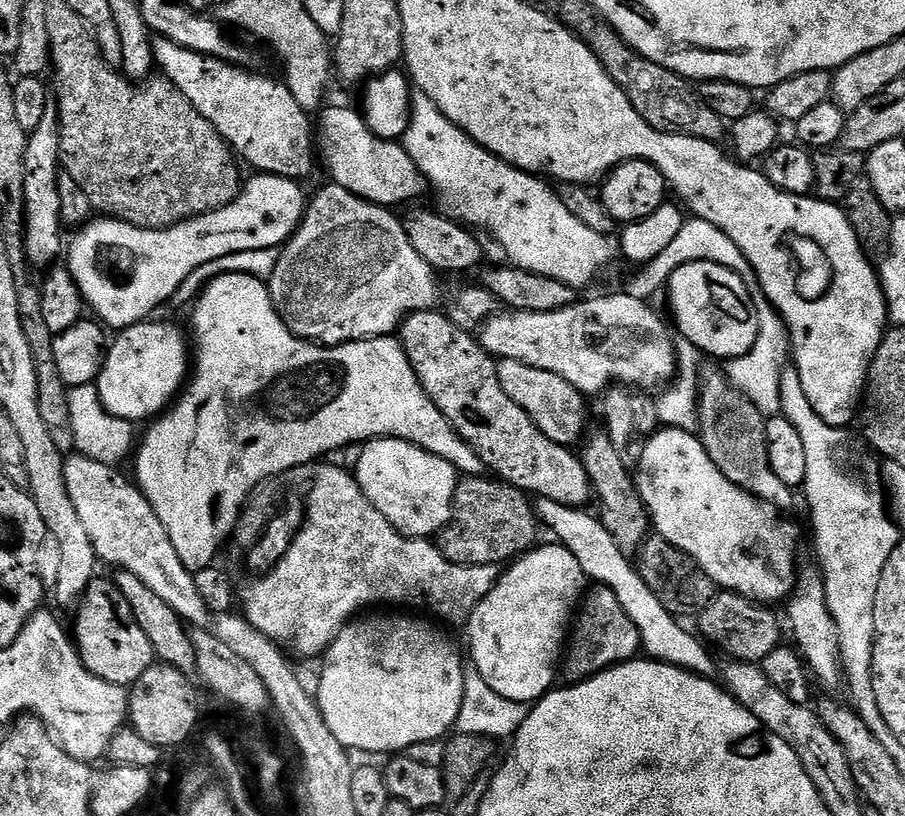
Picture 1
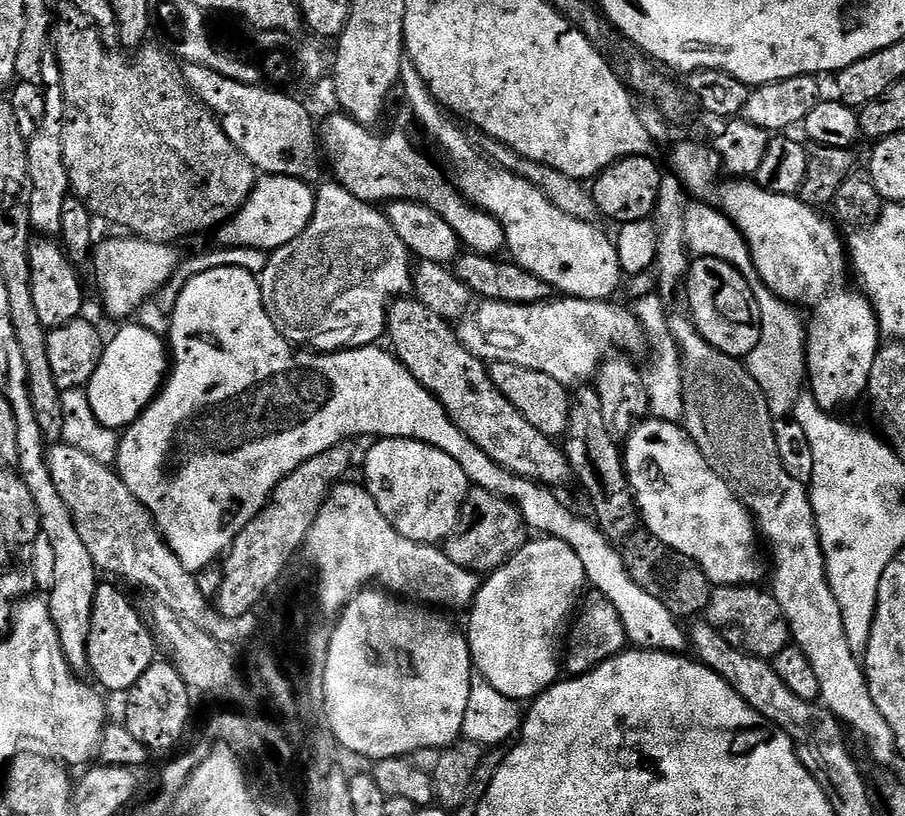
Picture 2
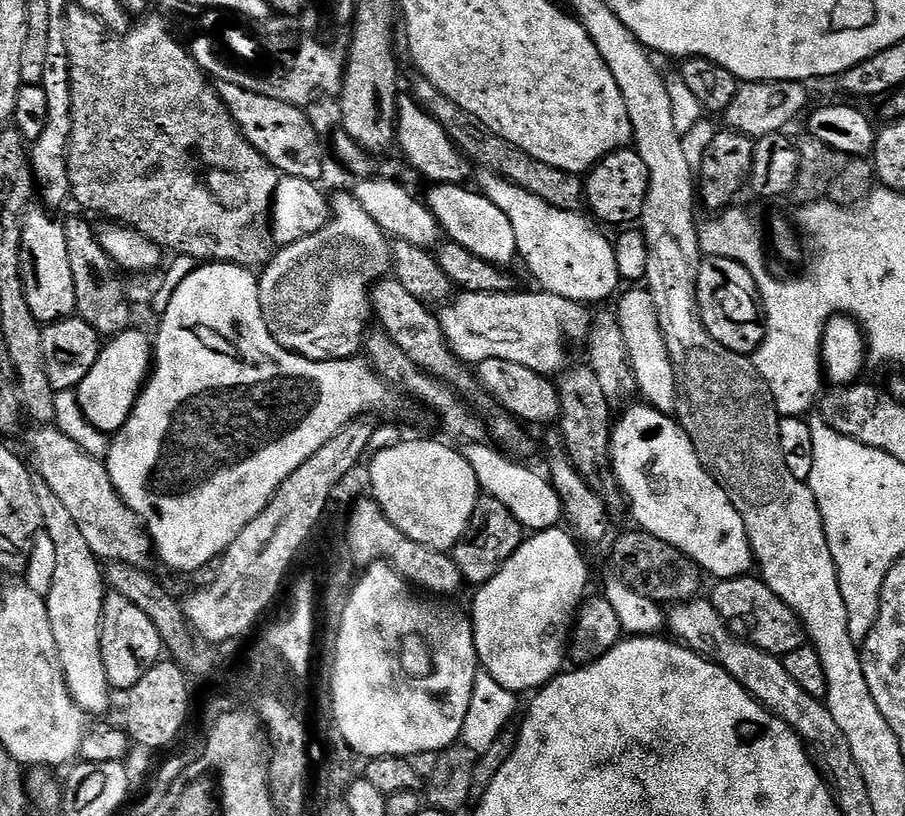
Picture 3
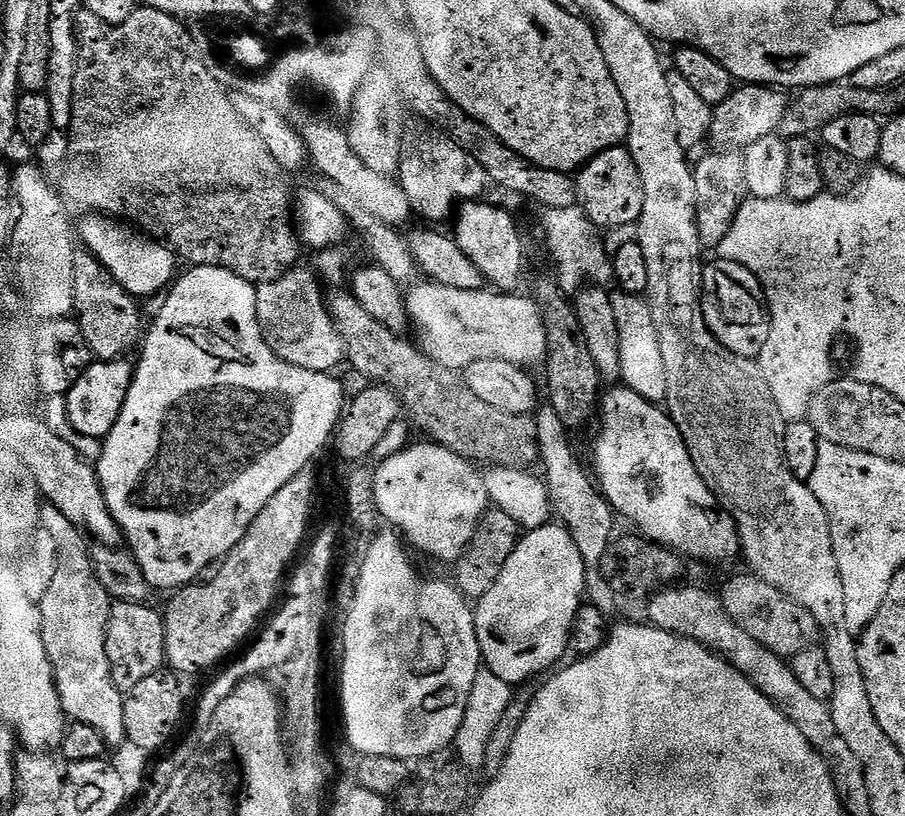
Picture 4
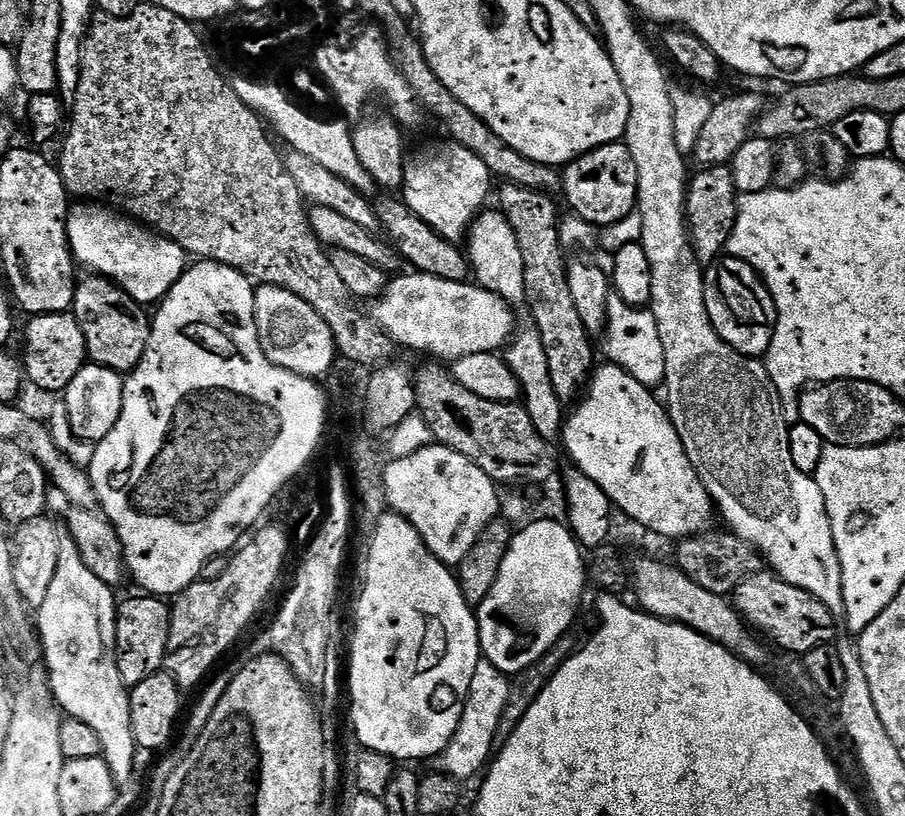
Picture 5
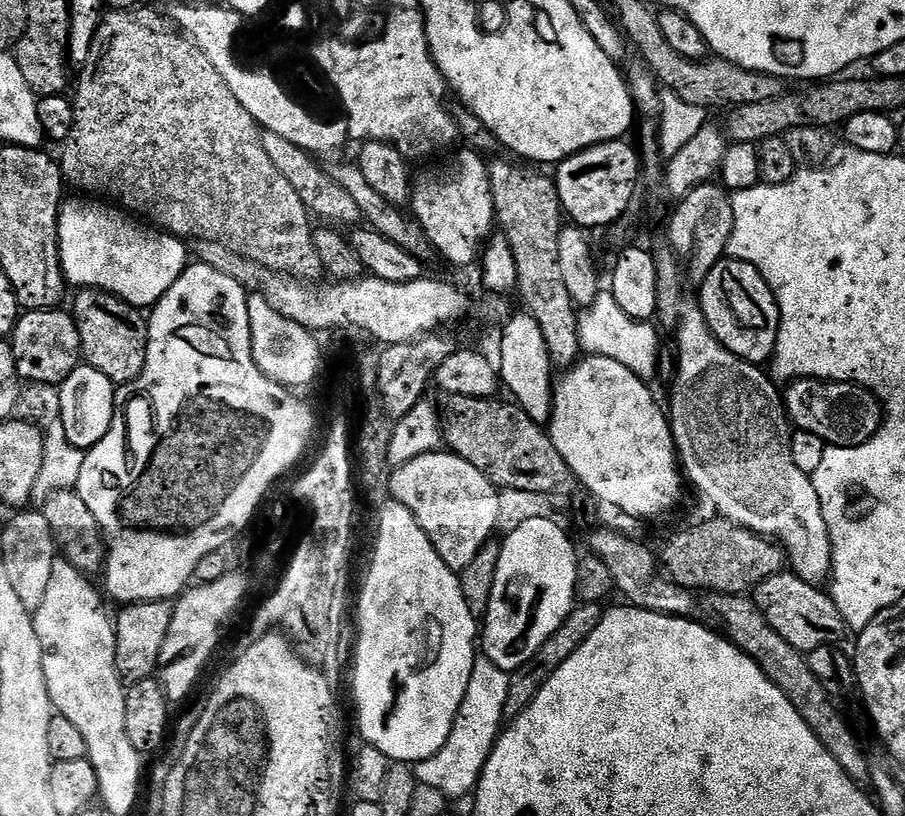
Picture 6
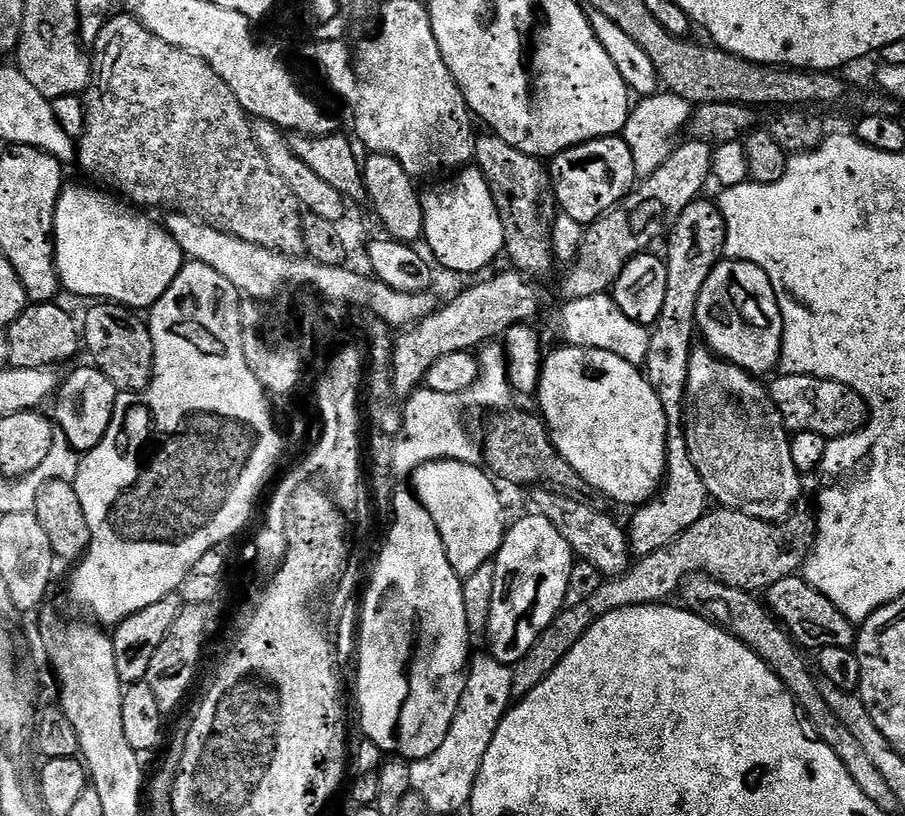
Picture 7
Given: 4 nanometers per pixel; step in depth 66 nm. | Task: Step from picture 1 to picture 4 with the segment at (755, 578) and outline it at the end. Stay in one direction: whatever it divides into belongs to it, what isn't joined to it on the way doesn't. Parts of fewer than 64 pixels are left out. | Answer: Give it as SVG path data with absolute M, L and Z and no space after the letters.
M612 386L603 393L598 409L600 433L592 448L592 460L596 463L594 476L598 487L613 509L633 524L640 536L655 544L665 546L685 557L697 556L700 560L732 560L741 555L740 531L732 520L731 512L725 510L720 501L706 486L702 474L686 450L686 442L678 426L659 404L651 404L646 398L634 394L634 390L623 386Z

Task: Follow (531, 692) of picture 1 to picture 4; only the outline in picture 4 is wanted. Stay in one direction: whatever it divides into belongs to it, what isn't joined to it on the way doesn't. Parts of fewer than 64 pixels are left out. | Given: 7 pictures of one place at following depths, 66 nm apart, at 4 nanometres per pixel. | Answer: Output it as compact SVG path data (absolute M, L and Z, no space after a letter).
M549 522L543 528L525 531L516 543L514 554L510 554L510 558L502 566L494 586L490 586L490 590L474 608L476 633L483 663L494 674L498 674L502 682L513 686L531 681L531 676L536 676L539 672L547 673L555 669L561 663L559 660L563 658L564 651L569 651L572 623L584 595L582 555L579 554L566 528L559 523Z

